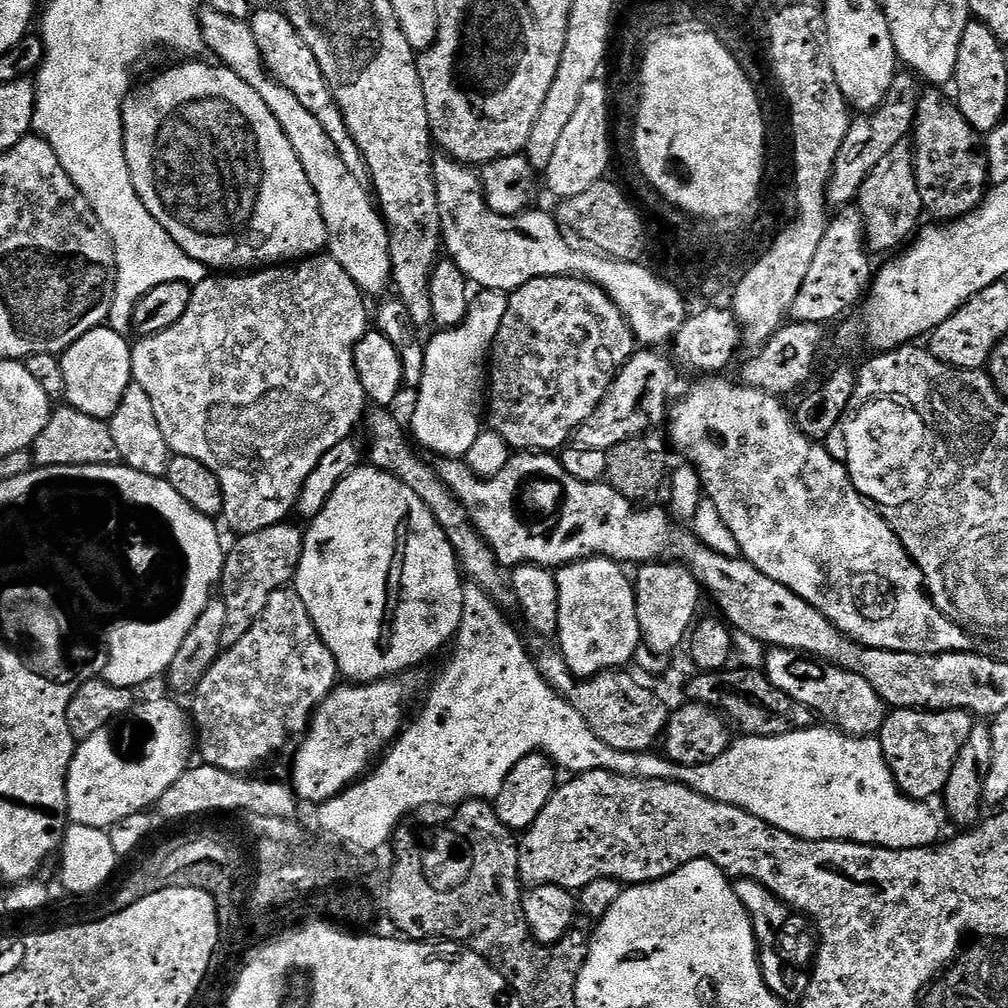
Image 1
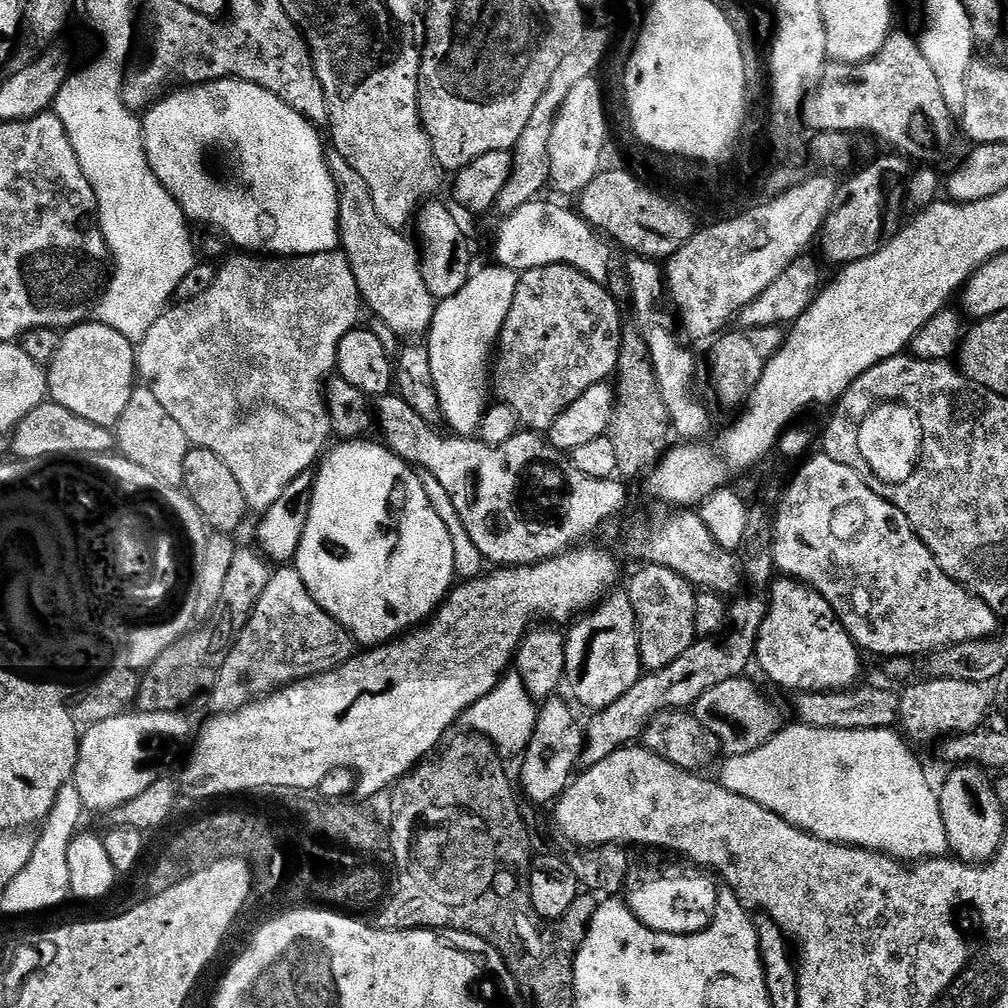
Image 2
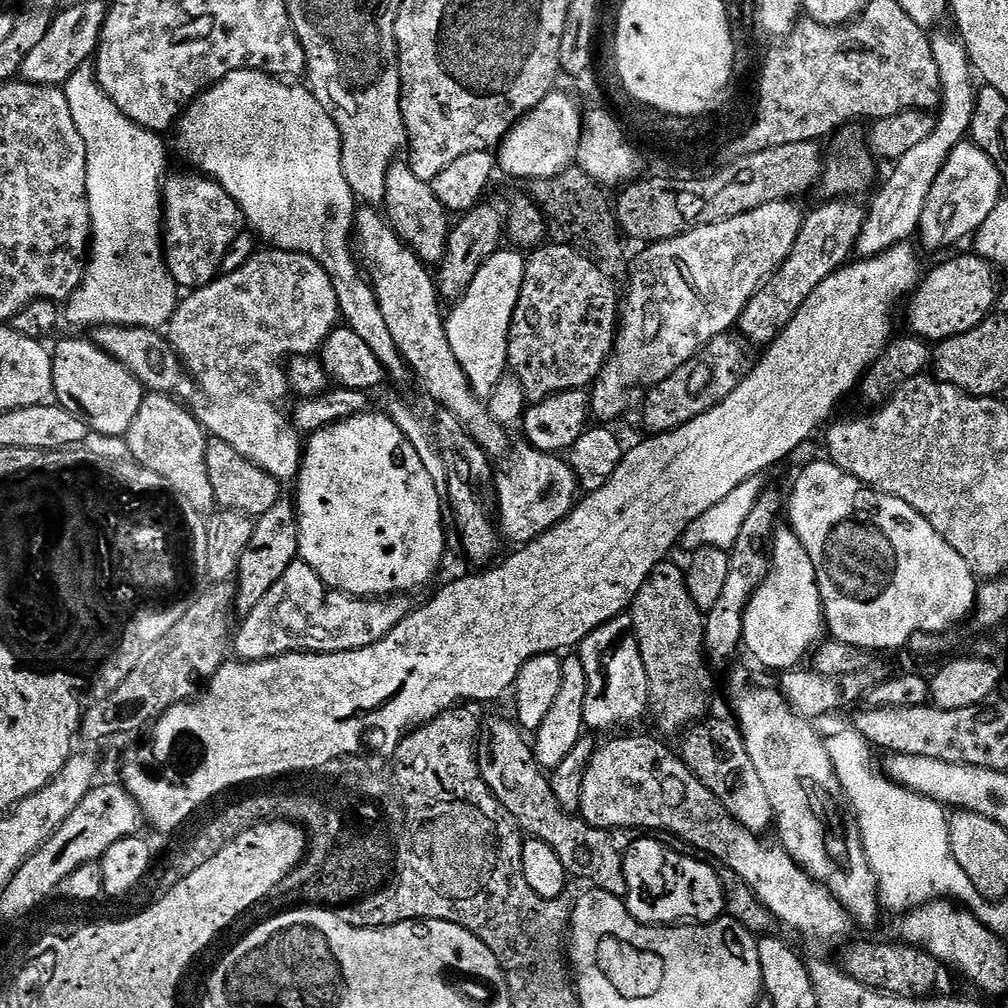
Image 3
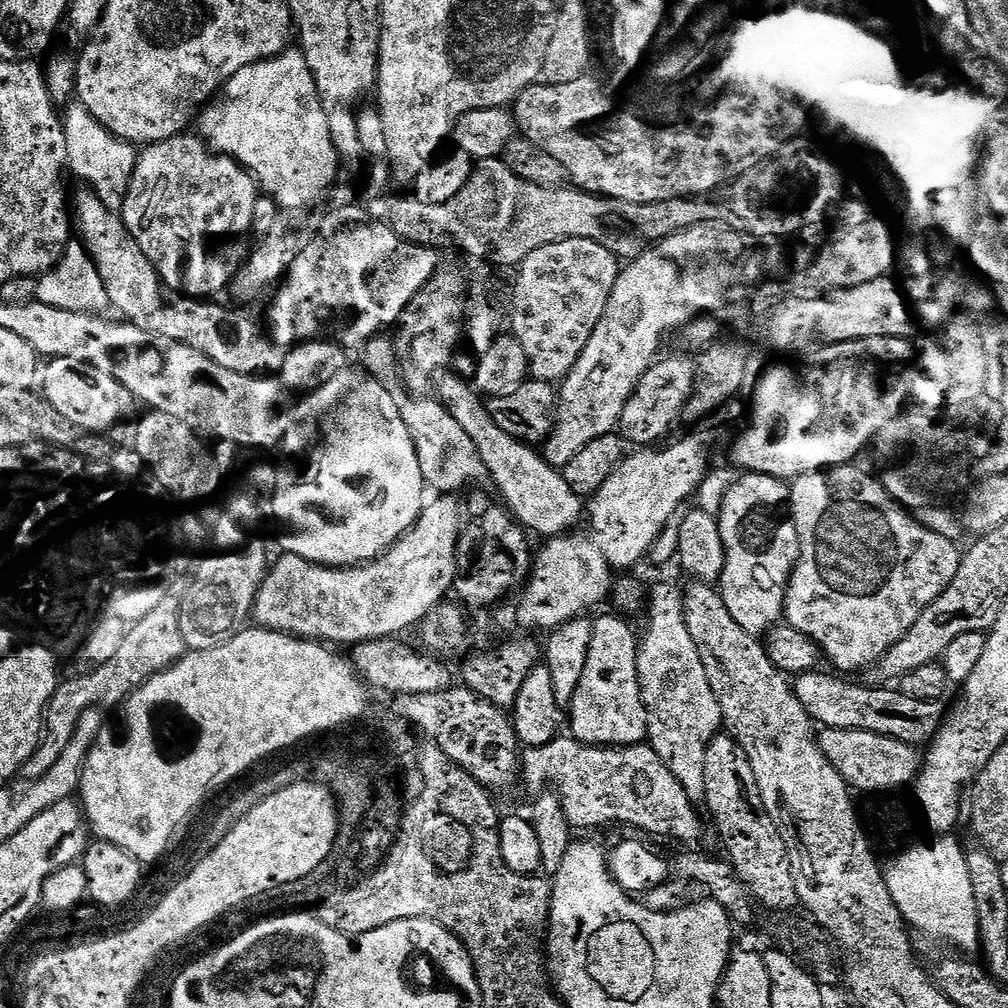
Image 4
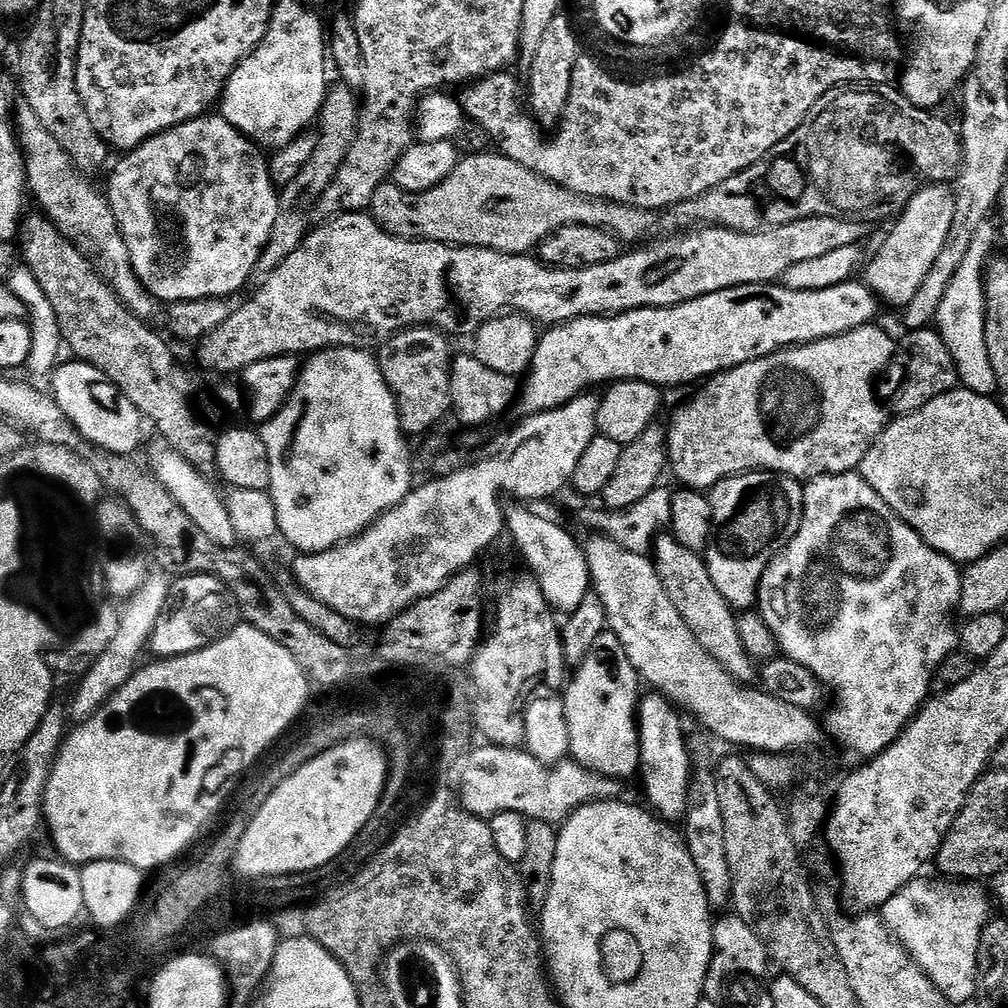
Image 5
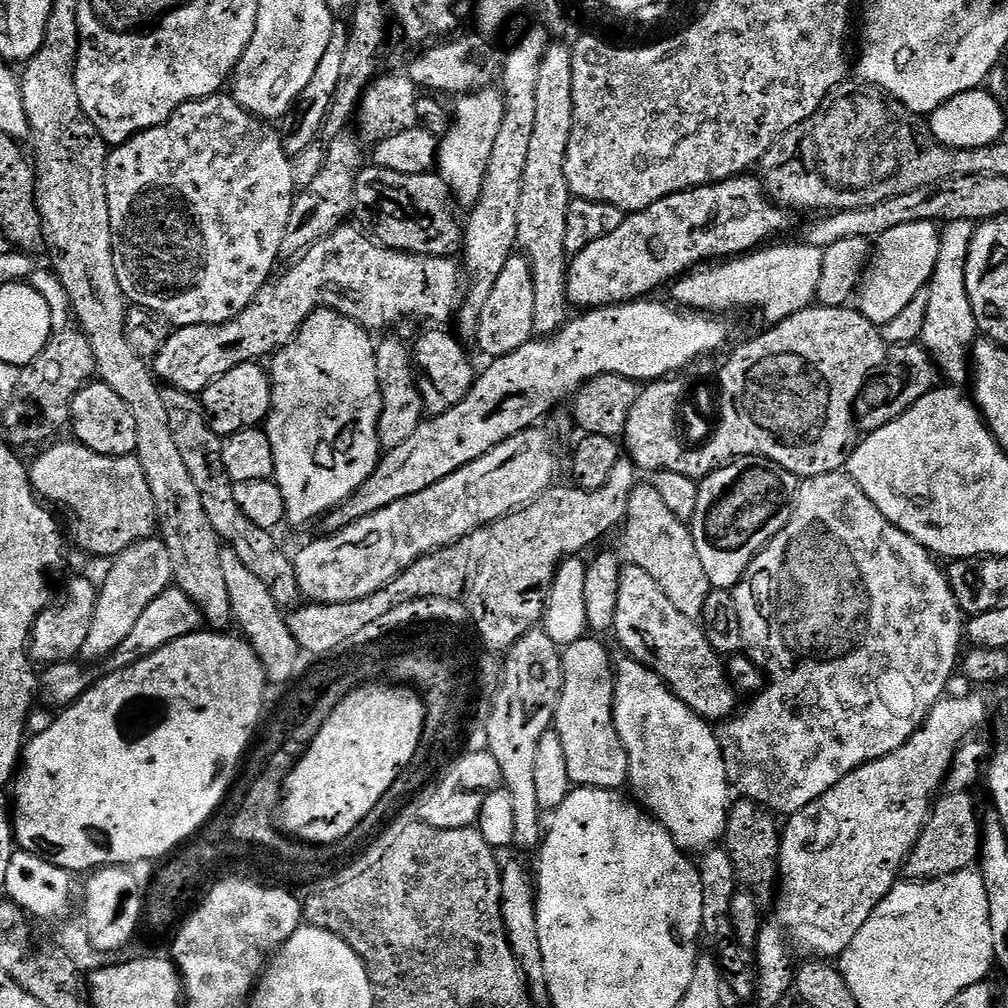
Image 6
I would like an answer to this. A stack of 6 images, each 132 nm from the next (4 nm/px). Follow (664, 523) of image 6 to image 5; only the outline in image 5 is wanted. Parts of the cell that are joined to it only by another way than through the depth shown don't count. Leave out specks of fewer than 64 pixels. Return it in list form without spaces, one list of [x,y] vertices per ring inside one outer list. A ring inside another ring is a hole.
[[[671,534],[656,536],[650,556],[656,565],[658,578],[662,578],[662,586],[666,586],[666,594],[670,594],[670,602],[674,602],[678,614],[682,614],[682,622],[686,622],[686,626],[690,626],[690,630],[702,646],[702,650],[706,650],[706,654],[710,654],[710,658],[714,658],[734,679],[741,682],[751,681],[748,679],[751,676],[753,679],[754,661],[746,654],[742,640],[738,638],[737,613],[728,605],[726,598],[722,598],[722,594],[718,594],[718,586],[714,586],[714,578],[710,578],[710,570],[705,557],[700,552],[692,552],[686,546],[682,546],[682,543],[678,542]]]

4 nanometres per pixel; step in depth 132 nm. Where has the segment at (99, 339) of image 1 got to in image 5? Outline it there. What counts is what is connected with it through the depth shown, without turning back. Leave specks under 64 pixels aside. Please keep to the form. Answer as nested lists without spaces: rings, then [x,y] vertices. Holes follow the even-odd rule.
[[[73,359],[71,363],[61,363],[52,374],[50,392],[58,406],[90,443],[114,454],[131,457],[140,444],[140,411],[134,406],[134,402],[130,402],[130,398],[120,393],[118,386],[112,384],[110,378],[106,378],[106,374],[102,374],[102,370],[78,359]]]

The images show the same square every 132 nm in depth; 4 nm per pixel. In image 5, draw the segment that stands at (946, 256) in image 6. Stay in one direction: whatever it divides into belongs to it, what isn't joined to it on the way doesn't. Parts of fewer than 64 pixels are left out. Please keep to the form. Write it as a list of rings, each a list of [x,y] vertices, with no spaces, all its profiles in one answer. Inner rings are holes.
[[[991,219],[984,220],[975,232],[966,260],[958,266],[957,273],[950,280],[950,286],[947,287],[934,321],[937,332],[955,358],[961,387],[971,390],[972,393],[991,397],[999,391],[994,368],[990,364],[989,351],[985,346],[984,274],[989,258],[993,255],[991,252],[994,244],[998,242],[998,228],[992,223]]]

